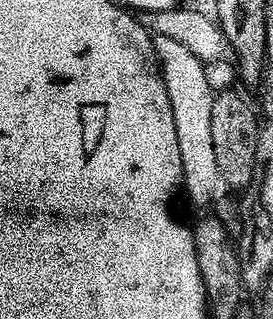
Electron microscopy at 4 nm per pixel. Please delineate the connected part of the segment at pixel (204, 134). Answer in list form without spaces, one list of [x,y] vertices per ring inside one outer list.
[[[157,35],[153,42],[155,57],[159,60],[159,71],[163,74],[163,84],[169,93],[169,105],[173,105],[173,129],[177,129],[177,149],[181,149],[182,186],[187,186],[193,202],[210,204],[213,193],[220,190],[221,180],[212,136],[212,112],[216,92],[211,91],[208,68],[202,59],[189,53],[189,49],[181,45],[181,41],[173,41],[173,37]]]

